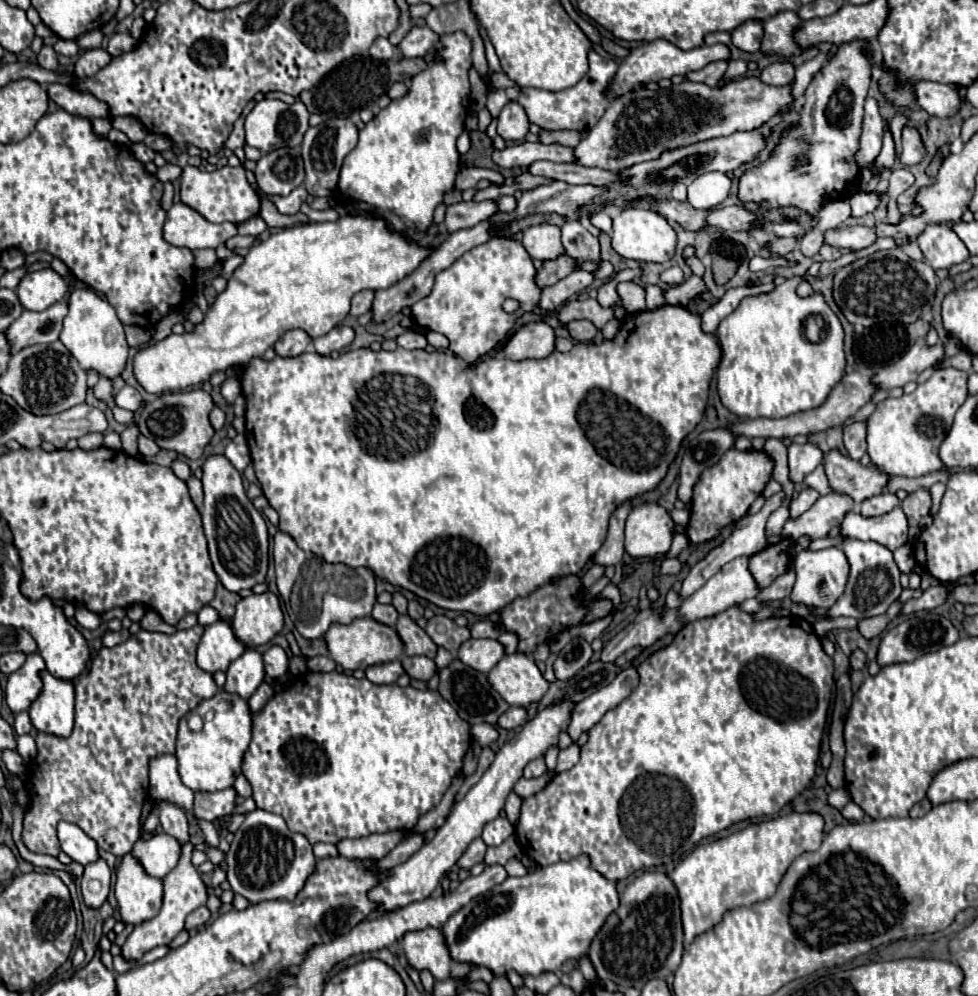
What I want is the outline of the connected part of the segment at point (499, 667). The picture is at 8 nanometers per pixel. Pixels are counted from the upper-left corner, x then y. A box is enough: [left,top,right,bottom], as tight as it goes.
[488,654,550,706]

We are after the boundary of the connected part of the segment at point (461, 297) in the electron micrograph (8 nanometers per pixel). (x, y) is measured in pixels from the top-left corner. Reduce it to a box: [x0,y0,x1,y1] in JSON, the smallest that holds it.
[412,238,540,366]

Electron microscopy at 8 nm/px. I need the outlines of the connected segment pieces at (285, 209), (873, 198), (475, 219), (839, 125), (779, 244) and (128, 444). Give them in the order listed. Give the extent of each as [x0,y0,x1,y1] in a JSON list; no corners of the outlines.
[[270,186,308,214],[850,192,882,216],[444,200,498,234],[740,40,872,212],[770,238,796,256],[120,424,138,456]]

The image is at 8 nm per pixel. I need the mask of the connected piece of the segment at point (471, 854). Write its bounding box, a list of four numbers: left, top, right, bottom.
[458,838,486,870]

